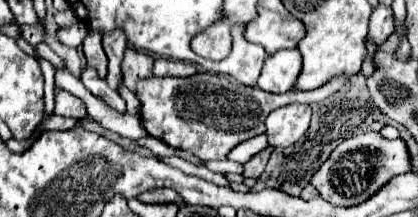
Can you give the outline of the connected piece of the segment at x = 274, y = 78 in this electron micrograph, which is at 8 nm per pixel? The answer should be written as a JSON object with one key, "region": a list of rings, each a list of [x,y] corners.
{"region":[[[297,48],[281,50],[265,60],[257,86],[265,92],[283,94],[291,90],[301,72],[301,54]]]}

